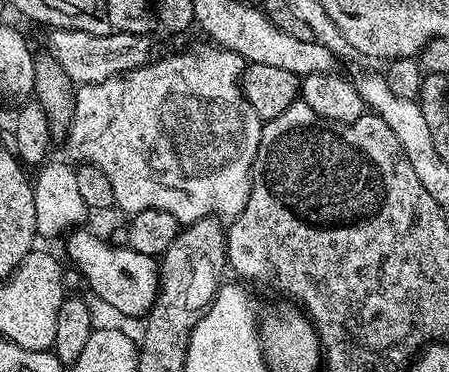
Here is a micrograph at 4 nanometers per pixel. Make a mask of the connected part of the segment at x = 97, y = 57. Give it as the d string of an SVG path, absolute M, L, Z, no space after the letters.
M50 29L48 53L61 66L63 72L74 84L86 82L102 82L114 78L116 74L126 74L145 65L152 59L151 44L144 34L123 34L110 32L103 36L95 36L78 30Z

